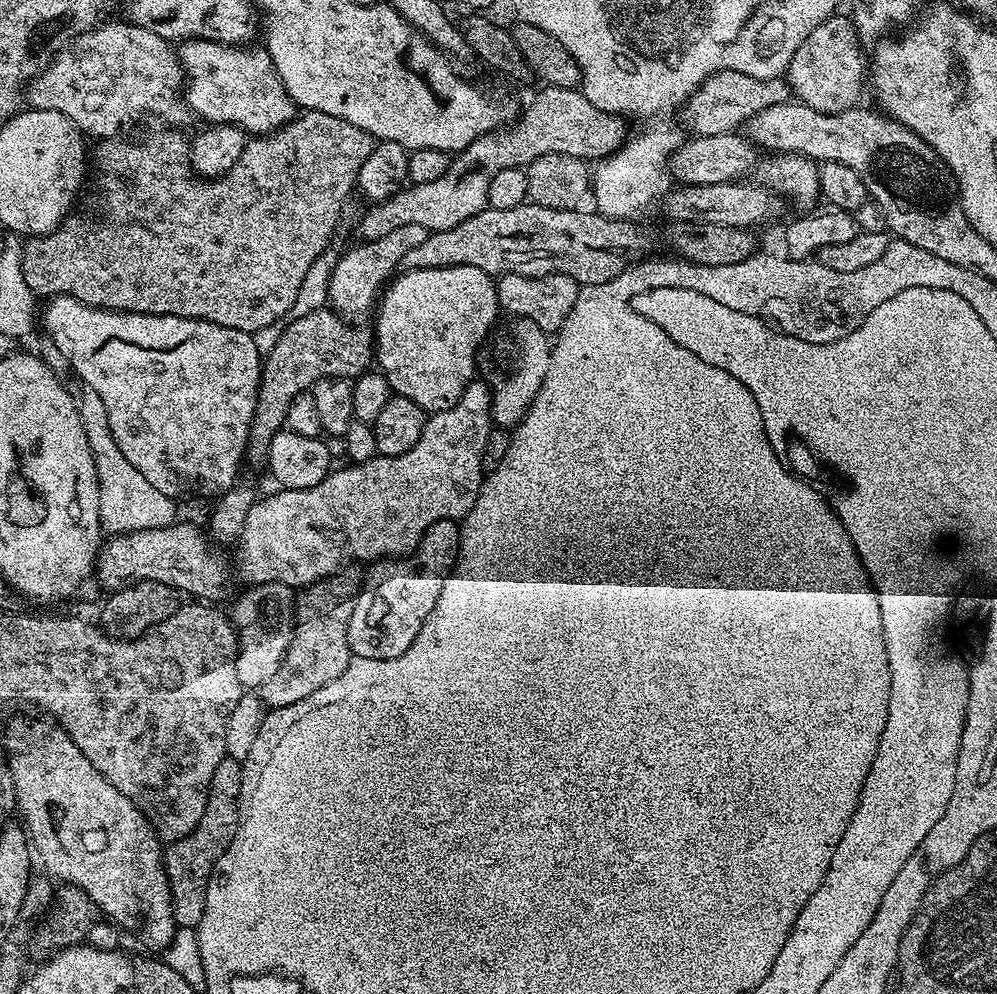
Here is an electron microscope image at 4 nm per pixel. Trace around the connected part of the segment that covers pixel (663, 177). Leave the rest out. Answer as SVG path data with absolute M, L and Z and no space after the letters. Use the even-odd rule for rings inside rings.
M648 128L641 136L633 135L625 140L620 151L595 165L592 172L595 211L601 216L613 216L615 220L635 221L639 217L636 215L646 211L648 204L654 203L659 196L660 199L667 197L674 184L668 163L682 143L681 129L677 128Z

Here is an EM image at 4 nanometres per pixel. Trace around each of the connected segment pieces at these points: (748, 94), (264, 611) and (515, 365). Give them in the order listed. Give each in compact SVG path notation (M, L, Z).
M722 70L715 72L713 76L708 76L694 90L694 94L688 97L683 105L684 124L683 127L689 128L692 136L713 136L714 134L726 134L727 132L736 132L745 121L750 119L754 114L762 110L770 110L770 106L785 104L790 98L790 89L787 79L775 76L774 78L754 78L750 74L742 74L738 70Z
M258 584L244 590L230 611L230 619L239 642L236 651L236 669L241 689L259 689L270 674L280 669L282 658L292 637L293 589L284 584Z
M517 319L512 328L513 336L504 340L504 356L508 359L508 372L496 372L490 379L492 389L492 419L501 429L512 430L528 413L538 390L542 386L542 378L546 378L546 370L550 366L552 344L545 329L534 322Z

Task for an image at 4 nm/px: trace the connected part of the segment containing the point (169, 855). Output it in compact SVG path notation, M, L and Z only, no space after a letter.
M225 758L210 778L208 801L200 824L186 838L173 840L164 848L164 869L172 891L172 909L177 928L197 928L206 910L206 886L218 858L231 848L239 822L239 790L242 785L241 761Z

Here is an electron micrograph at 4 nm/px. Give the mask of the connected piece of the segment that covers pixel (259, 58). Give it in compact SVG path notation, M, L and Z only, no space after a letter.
M186 40L179 45L178 55L180 67L183 68L186 77L186 87L182 92L186 108L194 115L208 120L204 122L209 125L234 124L244 133L258 137L277 132L284 124L296 119L298 106L290 98L290 94L286 94L286 86L282 86L282 78L278 78L267 48L219 44L213 40Z

